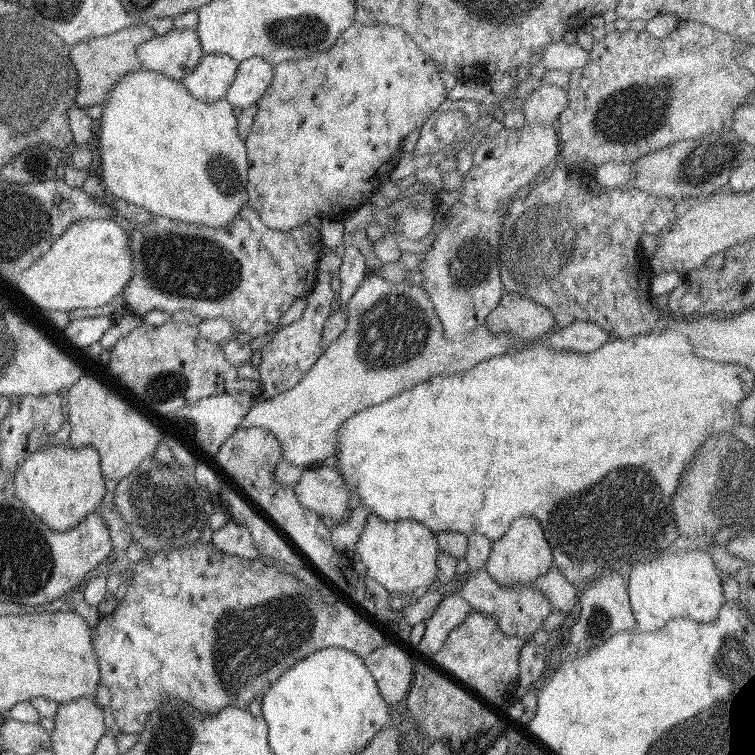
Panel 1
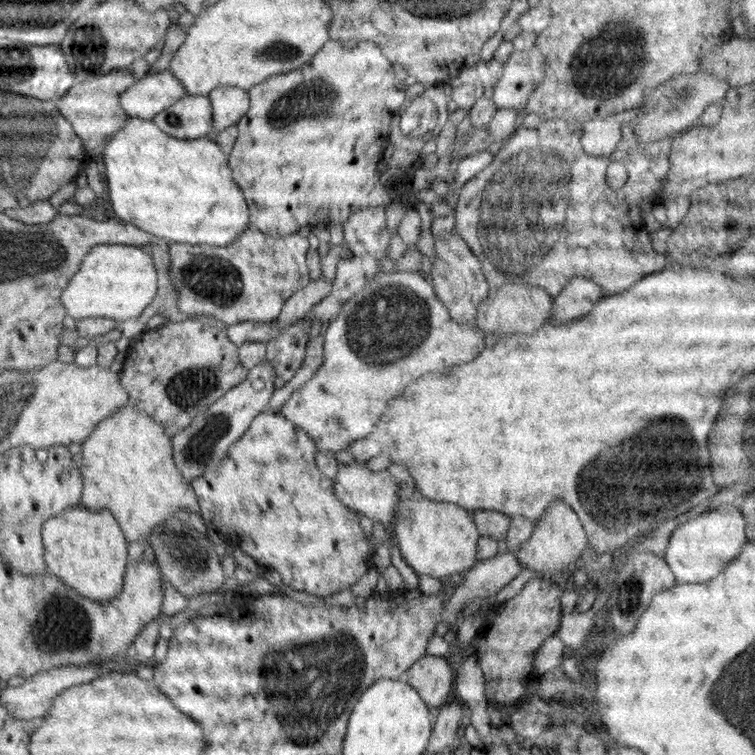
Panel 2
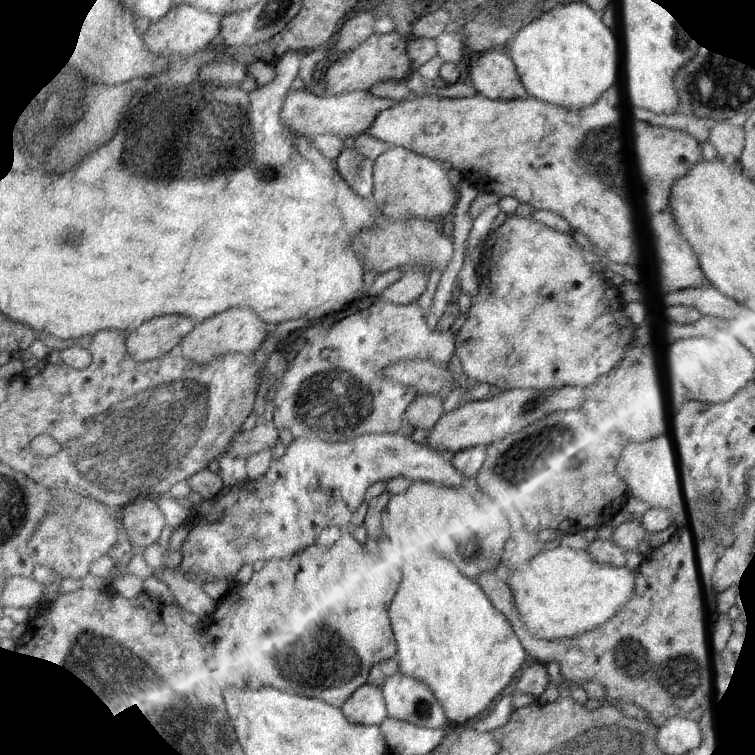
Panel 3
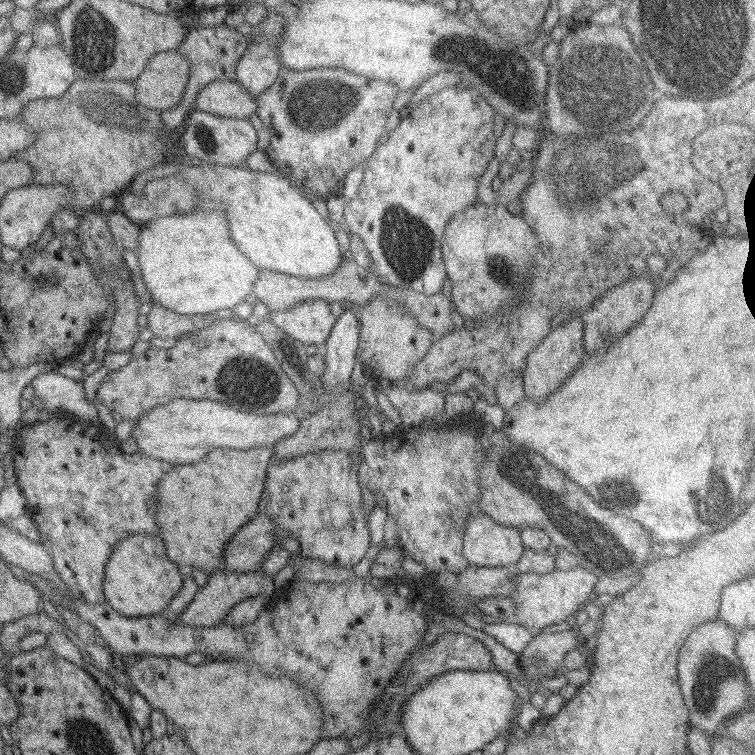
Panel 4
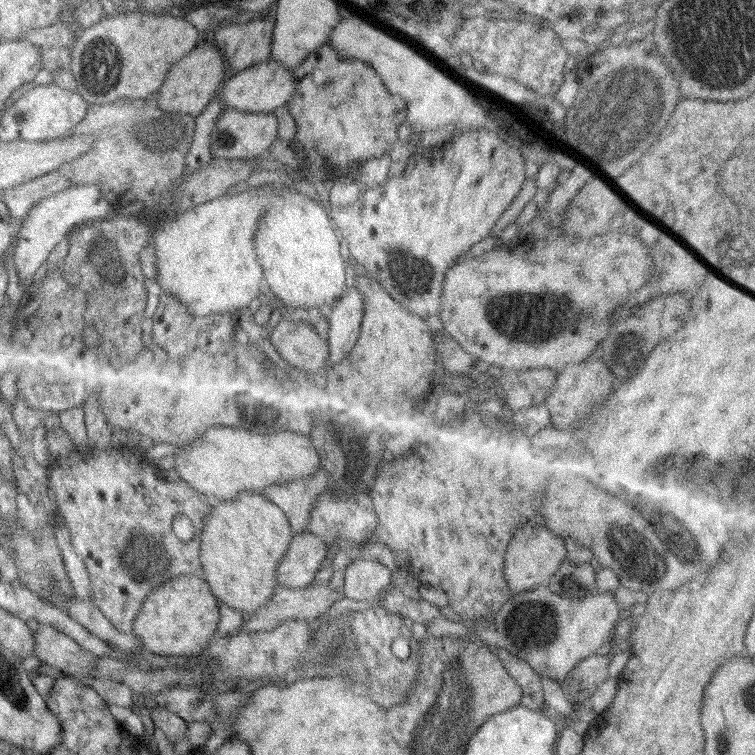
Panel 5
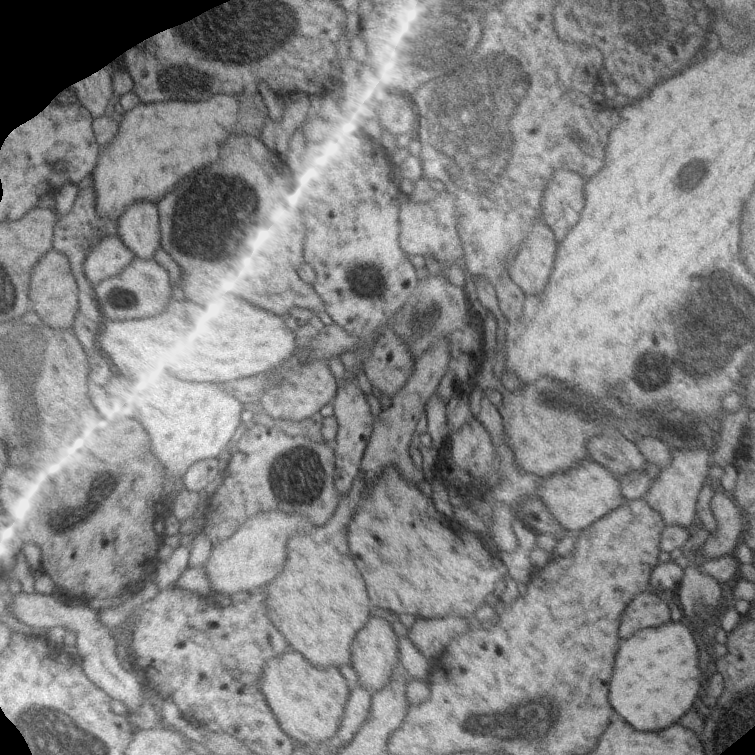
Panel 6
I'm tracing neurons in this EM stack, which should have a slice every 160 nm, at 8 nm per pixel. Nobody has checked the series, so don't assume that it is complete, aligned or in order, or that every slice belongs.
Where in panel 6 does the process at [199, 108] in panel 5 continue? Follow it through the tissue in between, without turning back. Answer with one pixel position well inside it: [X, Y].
[54, 288]

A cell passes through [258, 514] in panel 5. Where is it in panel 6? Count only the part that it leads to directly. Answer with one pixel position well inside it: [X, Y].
[314, 603]

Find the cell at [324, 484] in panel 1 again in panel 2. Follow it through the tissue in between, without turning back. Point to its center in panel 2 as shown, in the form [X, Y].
[377, 495]

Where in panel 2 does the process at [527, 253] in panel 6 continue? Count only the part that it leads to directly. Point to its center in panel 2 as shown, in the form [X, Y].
[511, 309]

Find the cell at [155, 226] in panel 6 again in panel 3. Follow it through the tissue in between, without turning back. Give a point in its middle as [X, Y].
[365, 704]

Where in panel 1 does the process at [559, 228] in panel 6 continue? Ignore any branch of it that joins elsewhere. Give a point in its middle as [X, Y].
[579, 338]

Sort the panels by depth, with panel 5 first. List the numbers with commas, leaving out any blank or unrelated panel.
5, 4, 6, 3, 2, 1

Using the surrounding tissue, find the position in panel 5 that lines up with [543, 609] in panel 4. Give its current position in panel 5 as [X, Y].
[569, 634]

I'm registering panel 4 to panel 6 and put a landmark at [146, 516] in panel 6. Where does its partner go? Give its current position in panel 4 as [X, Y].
[81, 326]

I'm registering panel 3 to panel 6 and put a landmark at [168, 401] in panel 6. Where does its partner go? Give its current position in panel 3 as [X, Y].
[519, 620]

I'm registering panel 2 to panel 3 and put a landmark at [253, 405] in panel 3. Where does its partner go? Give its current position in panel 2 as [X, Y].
[457, 285]

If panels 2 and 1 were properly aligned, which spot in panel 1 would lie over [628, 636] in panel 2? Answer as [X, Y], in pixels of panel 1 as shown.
[587, 690]

